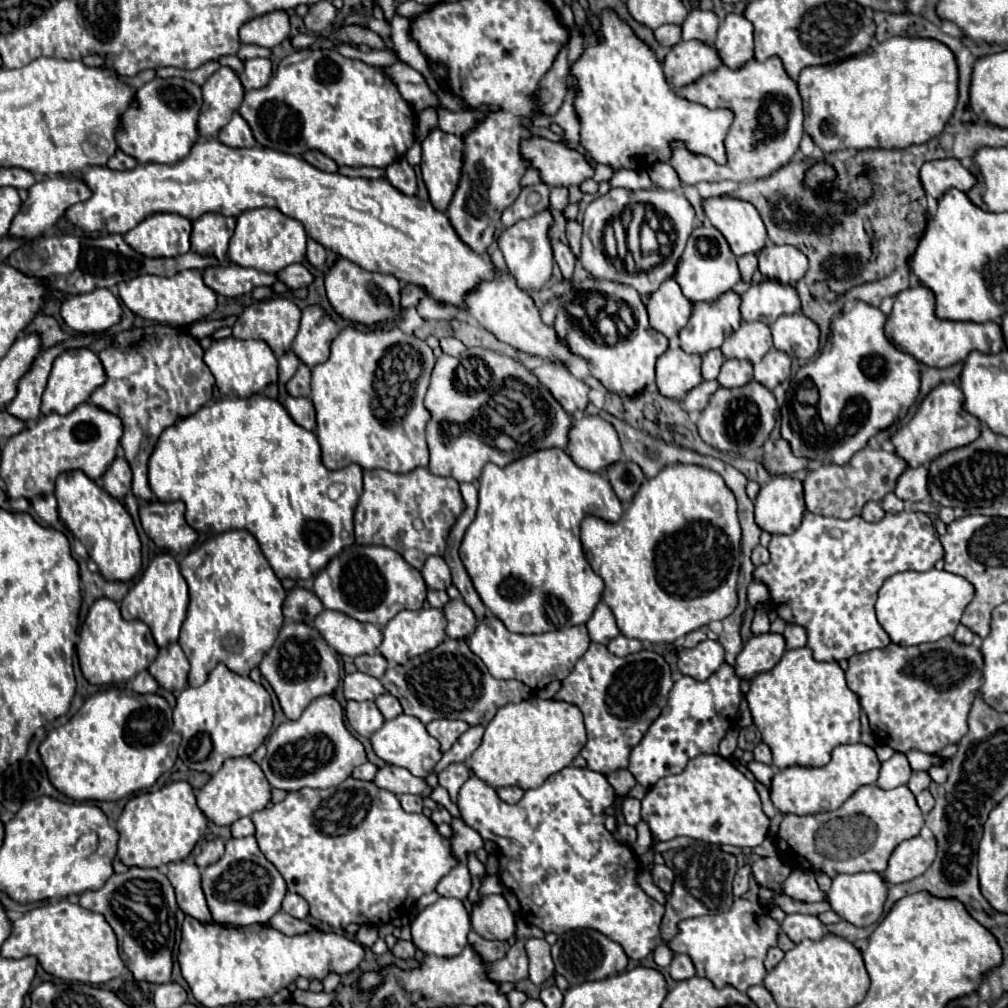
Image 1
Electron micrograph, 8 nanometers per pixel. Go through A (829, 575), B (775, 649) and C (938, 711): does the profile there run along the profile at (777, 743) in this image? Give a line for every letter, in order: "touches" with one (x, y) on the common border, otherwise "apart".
A: touches (817, 659)
B: touches (769, 669)
C: touches (852, 690)

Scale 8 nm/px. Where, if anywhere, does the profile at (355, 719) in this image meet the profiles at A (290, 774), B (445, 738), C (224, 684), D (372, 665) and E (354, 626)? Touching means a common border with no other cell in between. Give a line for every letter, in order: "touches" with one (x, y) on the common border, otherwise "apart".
A: touches (346, 721)
B: apart
C: apart
D: apart
E: apart

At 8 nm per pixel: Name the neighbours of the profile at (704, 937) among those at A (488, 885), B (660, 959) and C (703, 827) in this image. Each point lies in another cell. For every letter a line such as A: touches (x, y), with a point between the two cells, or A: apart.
A: apart
B: touches (670, 948)
C: apart

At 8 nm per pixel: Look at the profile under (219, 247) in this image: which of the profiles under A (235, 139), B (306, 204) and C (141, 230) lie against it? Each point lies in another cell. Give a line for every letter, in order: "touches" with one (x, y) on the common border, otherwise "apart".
A: apart
B: touches (216, 213)
C: touches (189, 236)

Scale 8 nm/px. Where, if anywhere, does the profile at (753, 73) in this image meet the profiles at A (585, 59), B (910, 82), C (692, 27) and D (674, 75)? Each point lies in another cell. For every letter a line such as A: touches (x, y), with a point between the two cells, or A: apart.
A: touches (724, 138)
B: touches (802, 104)
C: apart
D: touches (700, 77)

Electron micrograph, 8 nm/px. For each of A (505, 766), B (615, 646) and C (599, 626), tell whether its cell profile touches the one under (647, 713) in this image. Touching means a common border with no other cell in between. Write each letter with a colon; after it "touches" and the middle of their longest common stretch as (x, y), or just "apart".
A: touches (582, 717)
B: touches (623, 655)
C: touches (599, 643)

